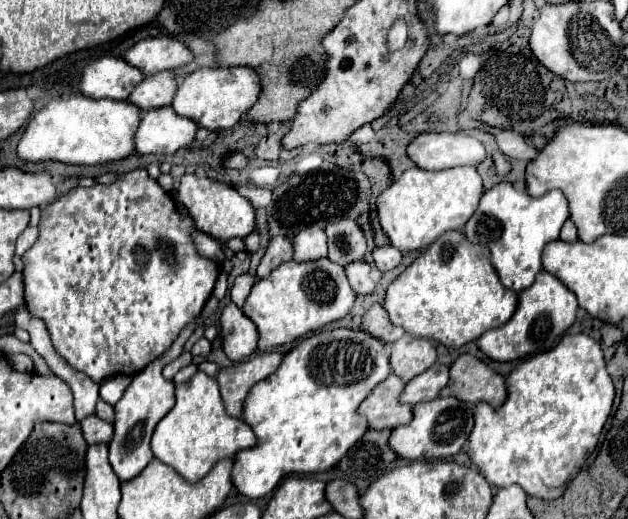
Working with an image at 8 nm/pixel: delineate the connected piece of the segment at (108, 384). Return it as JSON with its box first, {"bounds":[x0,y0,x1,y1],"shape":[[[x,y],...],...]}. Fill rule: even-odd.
{"bounds":[101,376,133,404],"shape":[[[117,376],[117,378],[105,380],[105,382],[101,384],[101,398],[103,398],[105,402],[109,402],[109,404],[115,404],[115,402],[123,396],[123,392],[125,392],[127,386],[131,384],[131,380],[133,380],[133,376],[129,376],[129,378]]]}

